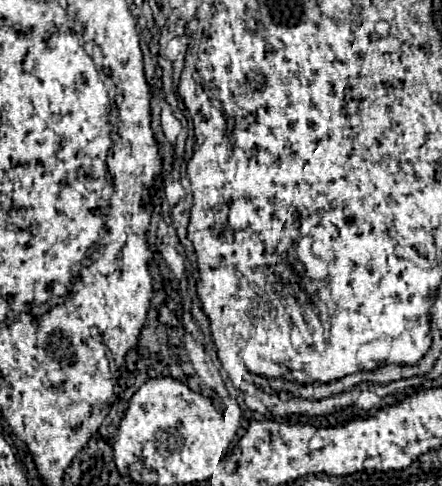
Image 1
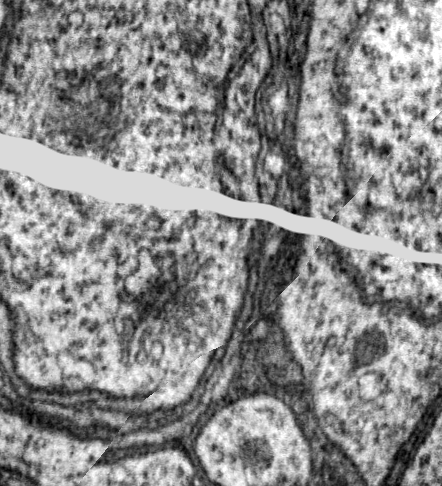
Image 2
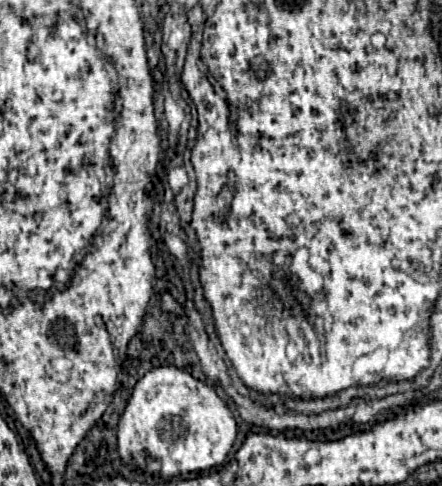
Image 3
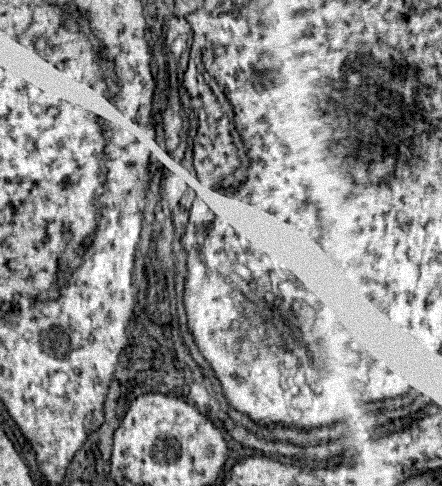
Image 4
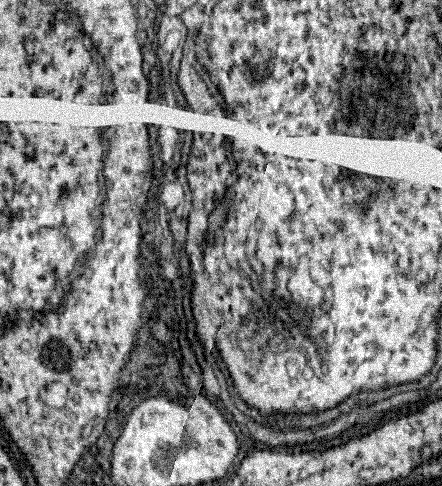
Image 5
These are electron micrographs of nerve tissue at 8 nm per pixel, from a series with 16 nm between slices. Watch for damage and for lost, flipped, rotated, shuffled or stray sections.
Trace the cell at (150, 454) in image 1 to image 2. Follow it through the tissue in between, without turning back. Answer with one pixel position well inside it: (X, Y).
(256, 444)

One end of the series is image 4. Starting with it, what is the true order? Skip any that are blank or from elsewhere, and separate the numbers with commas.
4, 5, 2, 3, 1

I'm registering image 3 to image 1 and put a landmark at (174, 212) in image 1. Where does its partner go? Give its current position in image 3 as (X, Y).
(178, 200)

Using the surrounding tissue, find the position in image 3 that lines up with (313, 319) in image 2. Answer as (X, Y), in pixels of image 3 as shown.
(115, 296)

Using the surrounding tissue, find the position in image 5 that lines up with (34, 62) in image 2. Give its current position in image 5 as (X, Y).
(425, 41)

